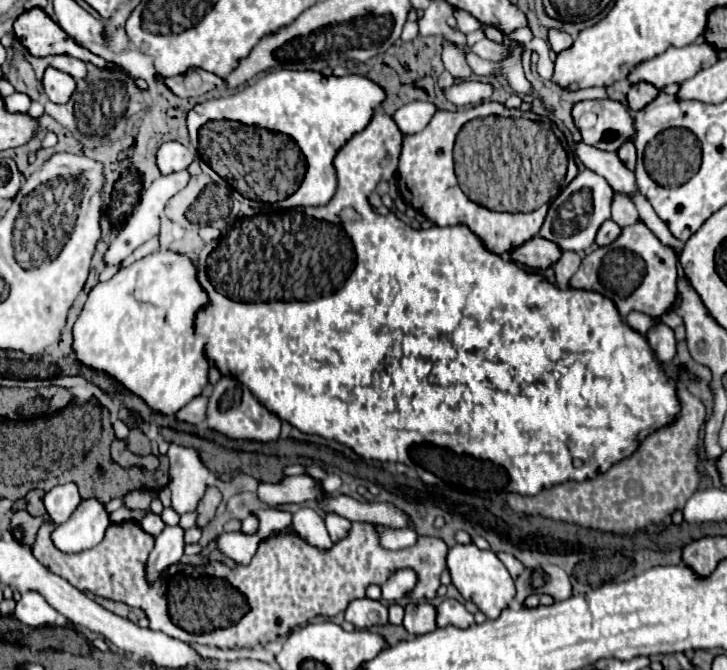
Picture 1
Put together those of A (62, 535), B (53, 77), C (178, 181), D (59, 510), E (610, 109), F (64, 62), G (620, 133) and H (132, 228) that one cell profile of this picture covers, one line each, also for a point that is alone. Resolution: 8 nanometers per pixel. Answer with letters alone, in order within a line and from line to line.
A
B
C H
D
E G
F

